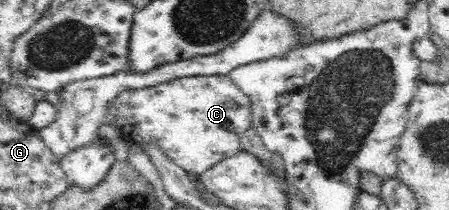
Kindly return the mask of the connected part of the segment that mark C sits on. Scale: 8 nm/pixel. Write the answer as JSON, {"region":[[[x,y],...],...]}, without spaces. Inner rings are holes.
{"region":[[[228,75],[187,76],[159,83],[151,87],[140,87],[122,91],[108,105],[104,123],[116,125],[126,141],[141,145],[158,145],[171,160],[194,178],[201,176],[219,161],[236,155],[243,145],[239,138],[252,125],[251,102],[247,94]]]}

